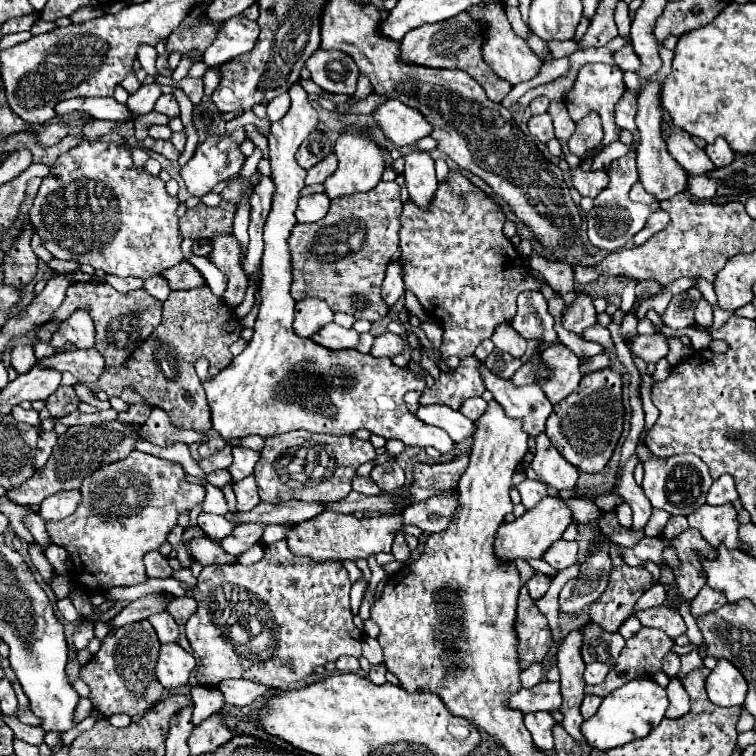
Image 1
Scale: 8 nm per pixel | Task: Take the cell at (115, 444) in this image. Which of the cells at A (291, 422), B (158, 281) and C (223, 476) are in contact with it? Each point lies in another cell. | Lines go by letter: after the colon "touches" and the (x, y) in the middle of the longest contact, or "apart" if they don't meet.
A: apart
B: apart
C: apart

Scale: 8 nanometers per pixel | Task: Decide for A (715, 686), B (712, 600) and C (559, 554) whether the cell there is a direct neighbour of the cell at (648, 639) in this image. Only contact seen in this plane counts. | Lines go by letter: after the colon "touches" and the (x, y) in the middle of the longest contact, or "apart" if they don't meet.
A: apart
B: apart
C: apart

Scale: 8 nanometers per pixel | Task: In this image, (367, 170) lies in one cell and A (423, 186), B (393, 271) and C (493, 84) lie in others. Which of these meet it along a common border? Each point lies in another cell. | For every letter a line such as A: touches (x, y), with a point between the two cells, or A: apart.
A: apart
B: apart
C: apart

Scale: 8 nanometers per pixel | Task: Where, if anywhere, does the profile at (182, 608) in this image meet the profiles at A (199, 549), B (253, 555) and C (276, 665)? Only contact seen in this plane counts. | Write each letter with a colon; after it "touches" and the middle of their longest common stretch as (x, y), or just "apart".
A: apart
B: apart
C: touches (194, 612)

